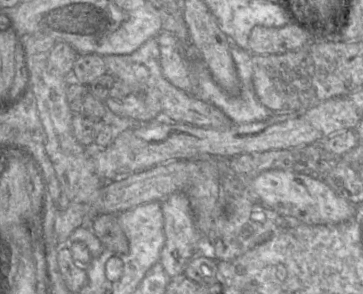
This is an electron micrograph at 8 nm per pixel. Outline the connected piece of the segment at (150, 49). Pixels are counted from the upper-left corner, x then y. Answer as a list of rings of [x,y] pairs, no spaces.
[[[151,38],[143,43],[136,51],[129,55],[106,55],[102,56],[106,65],[107,73],[129,86],[144,90],[147,95],[155,96],[161,104],[160,117],[167,117],[174,123],[186,123],[196,127],[213,129],[227,129],[233,123],[217,107],[195,99],[184,91],[173,86],[164,78],[160,66],[160,51],[156,38]]]

